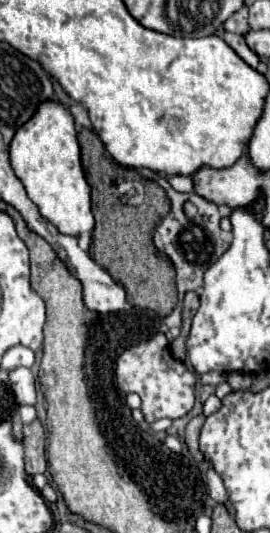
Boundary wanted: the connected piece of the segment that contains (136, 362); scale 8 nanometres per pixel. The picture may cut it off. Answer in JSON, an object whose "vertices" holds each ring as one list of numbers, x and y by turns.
{"vertices":[[156,332,154,336,150,336,150,340,142,340,126,348,118,356,116,382,122,394,136,393,140,396,140,410,148,424,156,422,156,418,184,418,194,406,196,376,184,366,184,362,176,360,170,354,168,340,162,332]]}

